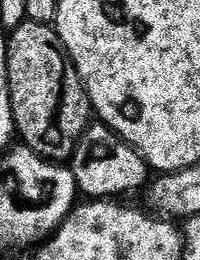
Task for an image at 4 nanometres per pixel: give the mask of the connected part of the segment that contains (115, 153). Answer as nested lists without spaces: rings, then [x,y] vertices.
[[[92,124],[85,130],[72,152],[70,169],[77,191],[81,195],[88,194],[84,196],[92,200],[112,200],[117,196],[124,196],[120,194],[128,194],[140,185],[143,187],[150,178],[144,157],[134,147],[127,146],[114,131],[103,124]]]

